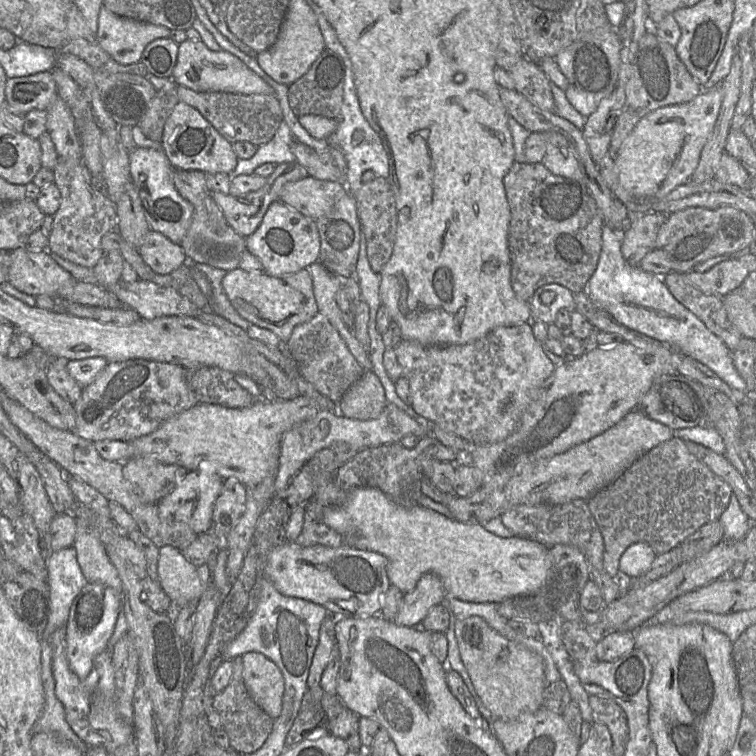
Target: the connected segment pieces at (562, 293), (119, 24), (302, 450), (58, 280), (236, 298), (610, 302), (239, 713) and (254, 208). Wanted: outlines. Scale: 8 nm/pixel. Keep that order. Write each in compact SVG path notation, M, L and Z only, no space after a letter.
M557 283L538 287L530 298L529 306L532 313L531 321L552 324L560 309L574 309L574 293Z
M102 5L98 16L96 38L100 47L116 62L129 65L140 61L143 50L150 42L160 38L169 38L170 33L170 29L161 25L120 17Z
M388 403L378 418L355 420L343 417L335 411L319 410L316 416L303 422L284 435L281 442L279 469L275 480L275 494L284 490L303 465L317 452L336 443L347 443L357 450L394 444L406 435L430 436L438 439L427 425L420 425L394 404Z
M19 247L9 251L9 273L8 281L17 290L32 296L48 295L51 297L62 298L59 296L61 289L71 289L78 282L72 275L59 266L51 257L48 251L31 251L25 247Z
M238 267L226 272L222 287L231 305L244 320L272 331L284 344L297 326L319 313L308 268L288 276L270 276L265 272L247 272Z
M604 224L597 267L587 283L590 299L625 327L665 343L707 366L731 388L746 391L747 384L737 371L732 351L705 324L671 294L663 279L630 265L623 257L621 234Z
M242 656L235 657L232 661L232 679L226 689L215 693L212 707L221 717L223 729L230 741L230 749L240 754L251 754L260 749L267 740L272 731L274 719L261 709L249 695L243 681Z
M297 161L282 163L276 166L274 172L267 177L265 185L257 191L241 196L232 196L230 194L213 191L211 192L211 196L222 210L229 226L231 226L237 234L246 238L257 230L270 205L279 200L283 186L289 182L295 182L306 176L308 176L308 174L305 168Z

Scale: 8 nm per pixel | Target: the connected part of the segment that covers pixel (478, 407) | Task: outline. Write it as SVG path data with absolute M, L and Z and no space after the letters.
M531 323L497 327L463 345L424 346L402 340L395 348L403 377L409 383L411 407L417 415L463 438L469 446L491 445L506 439L518 427L522 414L536 398L536 390L549 378L555 365L532 331Z

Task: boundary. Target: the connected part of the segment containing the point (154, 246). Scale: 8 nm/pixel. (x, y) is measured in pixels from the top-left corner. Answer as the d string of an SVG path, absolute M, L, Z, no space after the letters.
M151 229L138 250L146 264L157 274L166 275L184 263L188 265L188 258L180 245Z

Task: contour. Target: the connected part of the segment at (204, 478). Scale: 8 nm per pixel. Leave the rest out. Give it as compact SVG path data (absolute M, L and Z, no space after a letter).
M209 468L188 471L181 483L157 503L159 513L167 520L187 524L196 534L204 534L212 526L213 509L222 483L223 479Z

